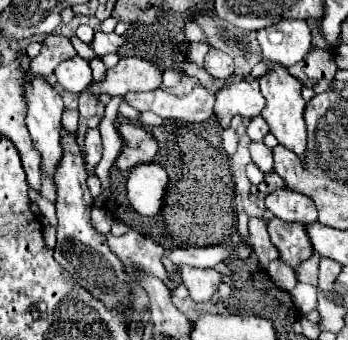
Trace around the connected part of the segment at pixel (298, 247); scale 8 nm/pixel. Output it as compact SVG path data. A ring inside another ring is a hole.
M272 218L268 222L268 234L272 238L272 244L280 252L280 260L292 270L296 270L304 260L314 254L314 248L302 224L288 224L280 218Z

